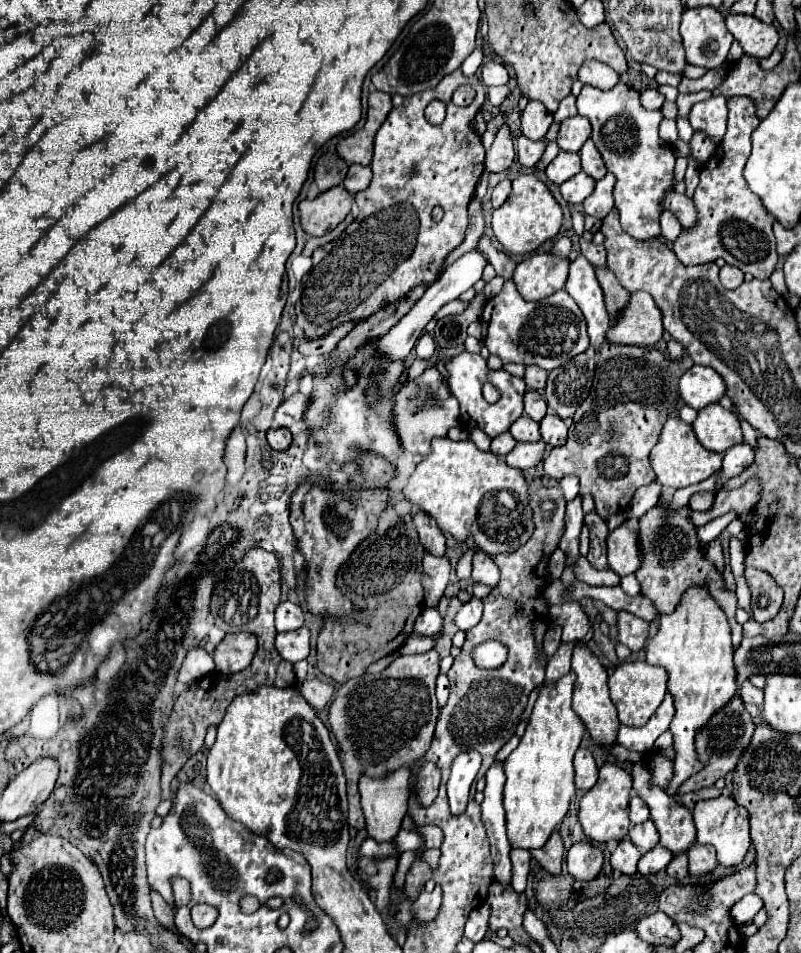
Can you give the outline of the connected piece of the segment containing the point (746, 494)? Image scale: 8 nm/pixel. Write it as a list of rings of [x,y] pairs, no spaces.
[[[751,478],[747,484],[743,484],[741,488],[735,490],[721,490],[717,492],[715,504],[709,512],[693,512],[689,514],[689,520],[693,522],[693,526],[703,526],[709,520],[729,512],[729,510],[737,510],[739,514],[743,514],[745,510],[751,510],[759,498],[761,498],[761,484],[757,478]]]

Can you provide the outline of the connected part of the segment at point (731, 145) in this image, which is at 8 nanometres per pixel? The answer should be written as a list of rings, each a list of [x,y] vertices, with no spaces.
[[[747,97],[727,99],[727,108],[727,134],[713,158],[703,164],[705,168],[701,170],[701,182],[693,194],[699,210],[697,226],[681,232],[673,244],[673,252],[683,264],[705,264],[723,258],[741,272],[767,280],[777,264],[775,236],[771,230],[775,218],[767,214],[765,206],[761,206],[761,198],[749,190],[743,178],[743,168],[751,154],[751,134],[759,126],[759,118],[755,116],[753,102]]]

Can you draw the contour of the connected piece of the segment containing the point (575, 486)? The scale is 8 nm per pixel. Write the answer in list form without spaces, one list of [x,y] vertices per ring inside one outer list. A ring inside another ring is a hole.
[[[573,474],[565,476],[559,484],[561,484],[561,488],[563,488],[567,500],[573,500],[573,498],[579,494],[579,478],[575,478]]]

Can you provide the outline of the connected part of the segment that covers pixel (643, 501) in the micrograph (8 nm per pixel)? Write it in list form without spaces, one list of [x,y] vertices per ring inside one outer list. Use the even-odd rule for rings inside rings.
[[[657,480],[651,482],[651,484],[647,484],[647,486],[641,486],[641,488],[635,492],[627,514],[641,518],[647,510],[651,510],[651,508],[659,502],[659,498],[661,498],[661,484],[659,484]]]

